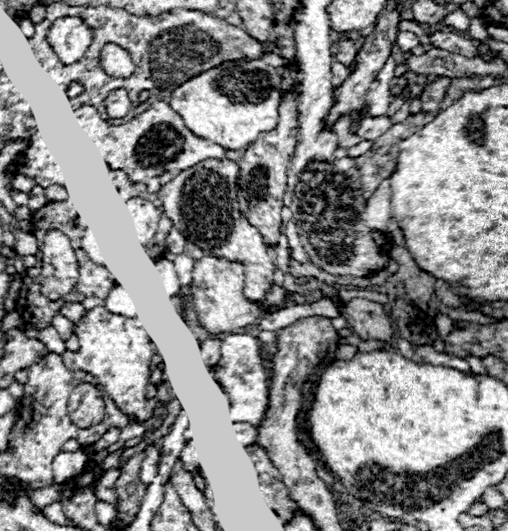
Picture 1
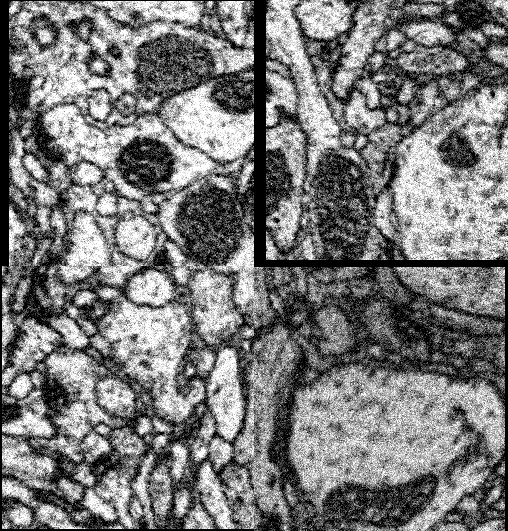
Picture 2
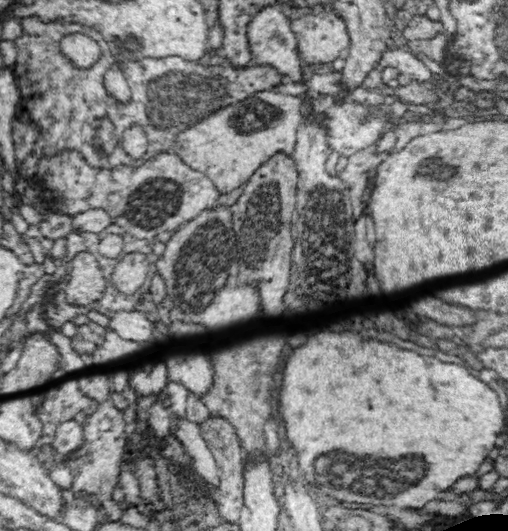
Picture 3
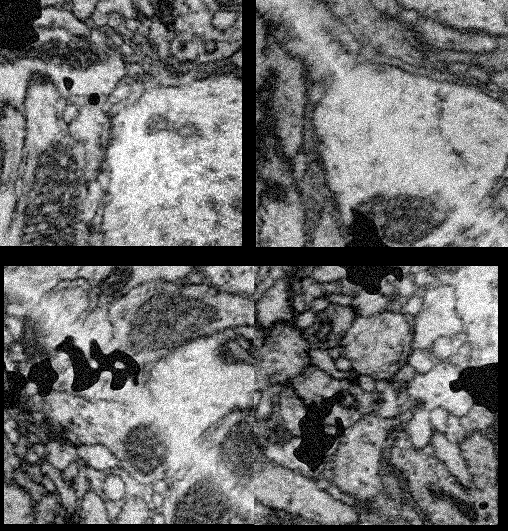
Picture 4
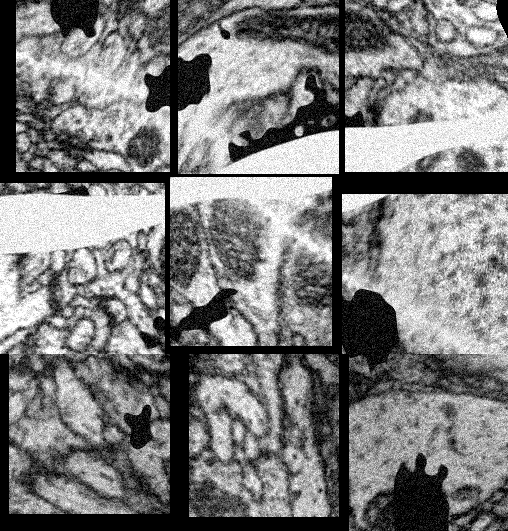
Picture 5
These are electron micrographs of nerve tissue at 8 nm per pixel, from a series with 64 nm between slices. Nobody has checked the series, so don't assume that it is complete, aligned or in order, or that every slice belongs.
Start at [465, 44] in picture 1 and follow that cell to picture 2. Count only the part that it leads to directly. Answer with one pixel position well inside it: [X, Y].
[426, 33]

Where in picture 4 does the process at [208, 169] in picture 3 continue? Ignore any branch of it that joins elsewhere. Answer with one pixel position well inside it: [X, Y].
[198, 387]

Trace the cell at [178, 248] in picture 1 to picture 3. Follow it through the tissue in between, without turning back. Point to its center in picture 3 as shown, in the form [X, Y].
[158, 291]

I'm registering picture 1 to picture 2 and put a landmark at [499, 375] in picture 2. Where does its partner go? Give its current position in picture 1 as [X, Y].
[507, 369]

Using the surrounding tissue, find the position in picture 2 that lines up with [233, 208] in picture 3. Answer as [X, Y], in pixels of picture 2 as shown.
[230, 180]

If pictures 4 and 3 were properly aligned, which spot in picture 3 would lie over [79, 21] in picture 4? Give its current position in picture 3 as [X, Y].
[351, 81]

